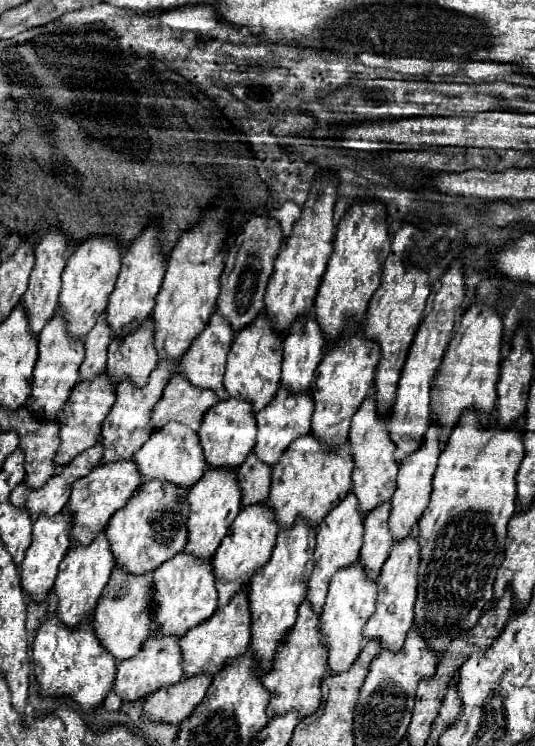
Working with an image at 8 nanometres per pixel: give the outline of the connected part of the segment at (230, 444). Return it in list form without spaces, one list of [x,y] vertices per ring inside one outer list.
[[[228,398],[224,402],[218,402],[204,414],[204,422],[198,430],[198,436],[208,466],[240,468],[256,442],[256,420],[250,404],[242,398]]]

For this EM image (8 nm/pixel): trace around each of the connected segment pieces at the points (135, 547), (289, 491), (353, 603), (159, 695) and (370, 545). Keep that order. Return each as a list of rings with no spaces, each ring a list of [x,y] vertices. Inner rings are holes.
[[[148,482],[132,496],[132,502],[118,510],[108,524],[106,536],[116,566],[122,566],[130,574],[146,574],[156,570],[160,564],[176,556],[188,538],[184,518],[188,518],[188,490],[176,490],[176,486],[160,486],[160,482]]]
[[[304,436],[282,454],[280,462],[272,466],[268,508],[274,512],[280,528],[290,528],[298,518],[306,520],[312,528],[328,516],[328,512],[344,500],[352,488],[352,458],[348,458],[348,442],[332,452],[324,452],[324,444],[314,436]]]
[[[354,562],[348,566],[348,570],[340,570],[338,574],[332,576],[330,580],[330,592],[324,604],[324,610],[320,614],[320,634],[322,642],[328,648],[328,674],[340,674],[348,670],[358,654],[362,652],[364,638],[362,638],[362,626],[374,612],[374,602],[376,602],[376,580],[368,580],[362,572],[362,564]]]
[[[198,674],[196,678],[180,680],[178,686],[150,694],[144,702],[144,716],[152,722],[168,722],[172,726],[180,726],[200,704],[210,682],[210,674]]]
[[[390,504],[382,506],[380,510],[372,510],[372,514],[364,518],[364,544],[360,548],[360,562],[364,564],[368,578],[378,578],[380,568],[392,550],[392,536],[388,534],[388,514]]]

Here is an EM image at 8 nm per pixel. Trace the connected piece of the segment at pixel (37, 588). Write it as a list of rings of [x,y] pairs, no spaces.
[[[64,510],[60,514],[56,514],[56,516],[52,516],[52,518],[40,516],[34,522],[34,528],[32,528],[32,544],[26,550],[26,558],[24,558],[22,566],[20,566],[20,584],[22,584],[22,590],[34,602],[44,602],[46,596],[48,596],[48,592],[54,586],[54,578],[58,574],[58,564],[62,562],[64,554],[70,548],[68,530],[70,530],[70,518],[68,518],[68,514],[64,514]]]

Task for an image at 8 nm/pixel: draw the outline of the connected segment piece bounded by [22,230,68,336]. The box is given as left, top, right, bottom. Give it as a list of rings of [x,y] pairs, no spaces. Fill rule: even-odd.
[[[58,230],[44,234],[36,246],[36,264],[34,264],[32,274],[30,274],[30,286],[22,298],[22,308],[28,316],[28,326],[30,326],[32,334],[36,334],[36,336],[42,332],[46,322],[52,320],[52,316],[56,314],[58,294],[60,294],[60,286],[62,286],[60,276],[62,276],[62,270],[66,266],[66,250],[68,250],[66,236]]]

